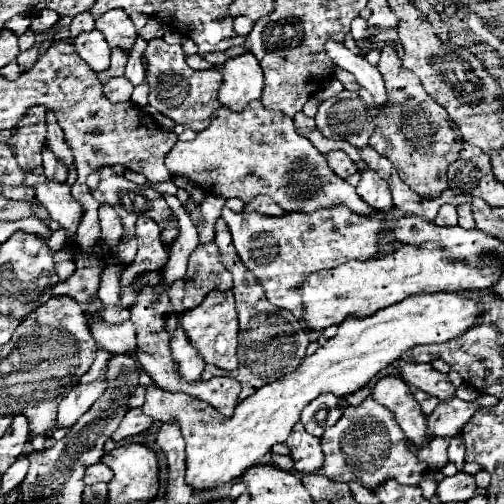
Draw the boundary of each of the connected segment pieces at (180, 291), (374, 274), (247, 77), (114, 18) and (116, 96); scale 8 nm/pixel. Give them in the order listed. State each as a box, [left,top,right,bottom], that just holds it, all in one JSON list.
[[172,279,184,315],[300,245,500,333],[218,53,264,111],[96,9,136,49],[104,77,134,103]]

